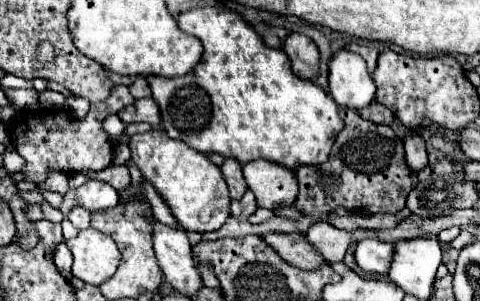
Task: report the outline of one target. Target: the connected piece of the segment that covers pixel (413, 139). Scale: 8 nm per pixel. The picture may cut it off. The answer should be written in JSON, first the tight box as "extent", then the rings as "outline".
{"extent":[405,132,427,172],"outline":[[[407,132],[405,138],[405,154],[407,154],[407,164],[411,166],[413,172],[419,172],[427,166],[427,152],[425,152],[425,142],[421,140],[419,134]]]}

